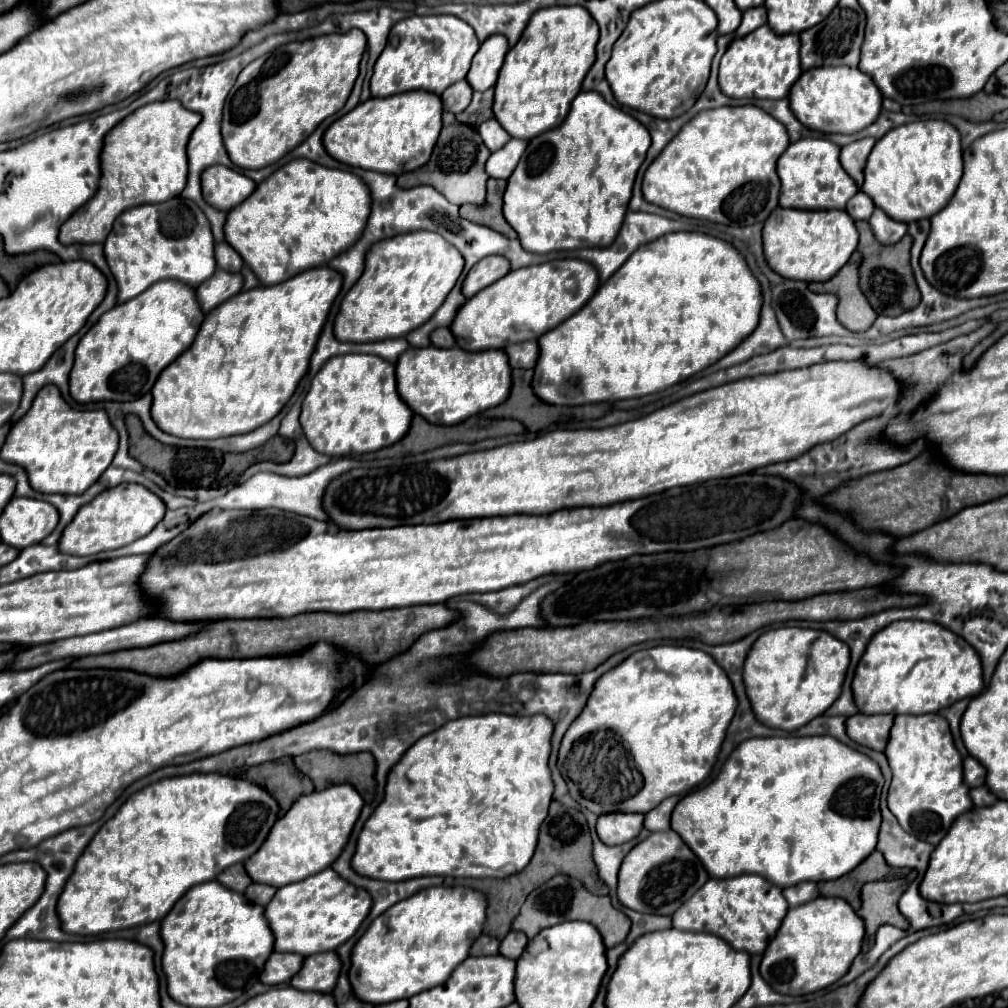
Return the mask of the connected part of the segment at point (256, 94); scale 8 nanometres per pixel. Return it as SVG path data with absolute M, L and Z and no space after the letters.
M363 31L333 33L277 47L249 63L237 77L223 111L223 145L241 169L261 169L295 149L315 127L335 115L347 101L367 39Z

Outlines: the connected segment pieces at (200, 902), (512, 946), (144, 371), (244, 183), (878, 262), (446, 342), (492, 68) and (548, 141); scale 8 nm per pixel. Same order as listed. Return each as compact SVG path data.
M207 881L191 887L191 891L187 891L161 921L165 945L161 963L171 999L183 1003L185 1007L219 1007L251 989L259 981L263 963L273 951L273 933L265 921L267 919L263 917L263 907L247 903L241 893L227 891L227 887L217 881Z
M511 931L511 933L501 941L499 953L501 953L503 957L507 957L507 959L517 959L517 957L523 953L525 945L527 945L527 937L525 937L523 933L519 933L519 931Z
M159 281L151 285L143 295L135 299L115 305L111 311L103 313L101 319L81 337L75 349L75 365L69 375L69 393L77 403L93 403L93 401L127 401L137 399L143 393L149 393L159 373L173 363L189 345L193 343L201 323L203 311L195 299L195 289L179 283L179 281Z
M225 165L207 167L201 175L201 185L205 201L219 211L229 211L243 203L255 189L255 183L249 177Z
M857 221L859 231L859 245L857 251L861 253L861 265L859 265L859 287L865 293L869 305L879 315L901 315L903 311L909 311L919 305L919 289L909 265L909 249L911 249L911 235L905 235L895 247L879 247L875 243L875 237L871 235L871 227L867 221Z
M439 327L431 333L431 343L437 347L453 347L455 339L453 339L453 333L449 331L449 327Z
M491 35L481 43L479 51L475 53L471 71L467 73L467 83L473 87L473 91L487 91L495 85L507 51L509 45L503 35Z
M581 91L573 99L571 111L559 127L529 141L517 169L507 181L503 213L507 223L519 233L523 249L531 253L551 253L611 245L627 213L635 175L645 161L649 145L649 131L637 119L605 103L595 91Z

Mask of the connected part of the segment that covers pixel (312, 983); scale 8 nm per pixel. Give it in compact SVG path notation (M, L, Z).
M329 951L327 955L305 957L299 973L289 981L291 987L299 991L319 991L331 993L341 971L341 961L337 953Z

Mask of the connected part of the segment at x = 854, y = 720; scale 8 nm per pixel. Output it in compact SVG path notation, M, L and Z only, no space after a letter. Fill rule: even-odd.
M851 715L845 721L845 729L849 739L853 739L855 743L875 749L875 751L883 751L889 739L889 729L893 725L893 715Z

